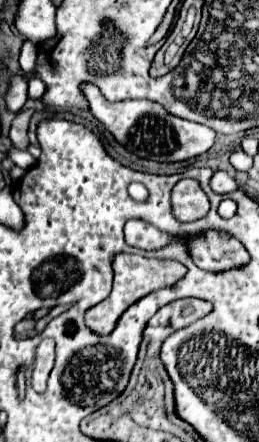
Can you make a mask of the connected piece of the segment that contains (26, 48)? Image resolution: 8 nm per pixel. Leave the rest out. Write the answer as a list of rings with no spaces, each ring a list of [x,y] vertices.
[[[28,40],[24,41],[19,55],[19,64],[24,72],[31,73],[34,70],[37,59],[37,49],[37,45]]]

